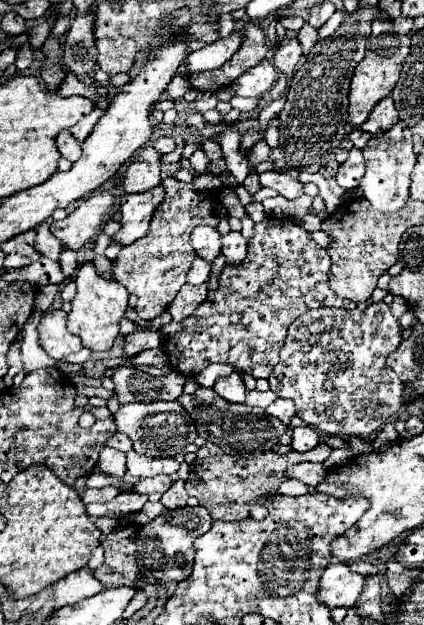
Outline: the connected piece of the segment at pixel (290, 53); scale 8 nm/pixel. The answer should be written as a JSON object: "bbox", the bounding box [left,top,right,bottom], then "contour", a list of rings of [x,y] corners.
{"bbox":[273,37,303,75],"contour":[[[297,37],[295,39],[283,39],[279,49],[277,49],[277,53],[275,53],[273,65],[279,71],[283,71],[285,75],[291,75],[295,65],[297,65],[297,61],[301,59],[301,55],[303,55],[303,49],[301,49]]]}

